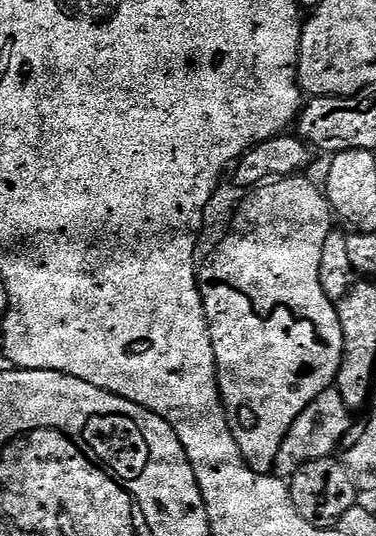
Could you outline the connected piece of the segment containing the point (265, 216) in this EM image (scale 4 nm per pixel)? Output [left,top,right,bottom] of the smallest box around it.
[197,176,344,474]

